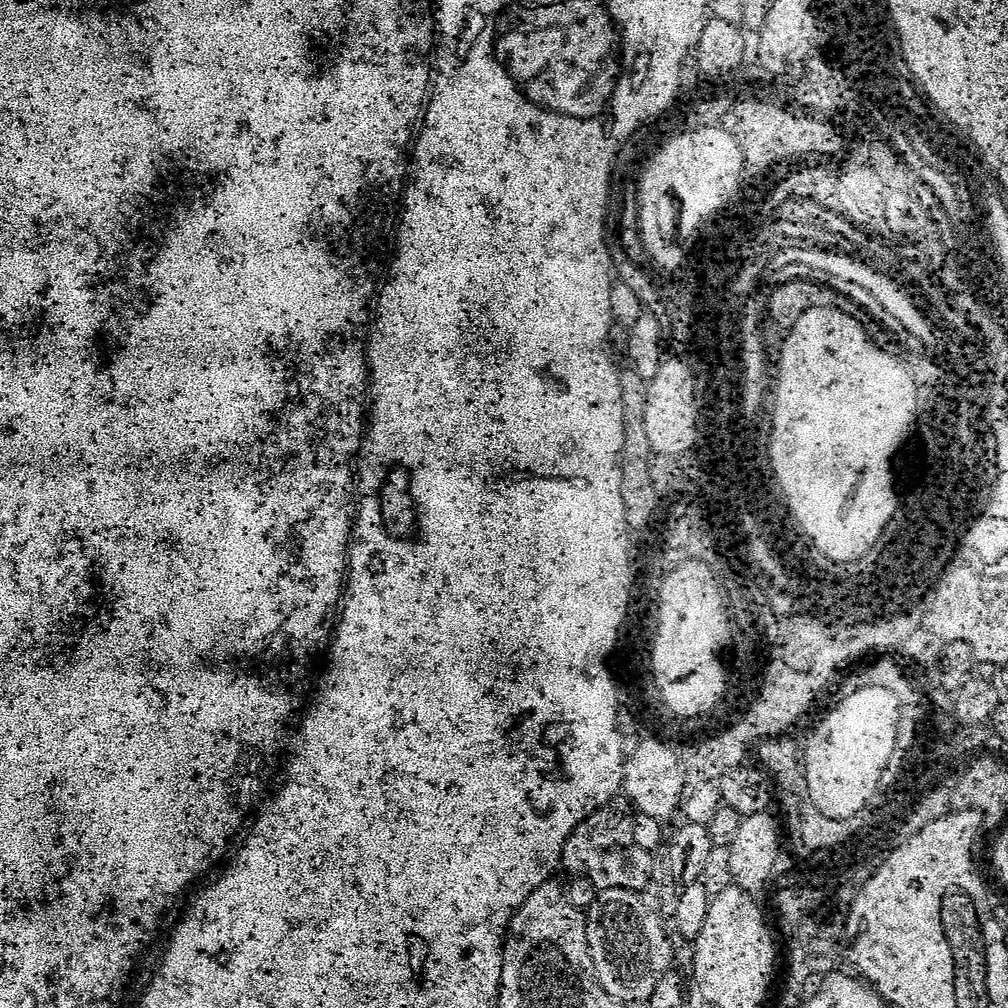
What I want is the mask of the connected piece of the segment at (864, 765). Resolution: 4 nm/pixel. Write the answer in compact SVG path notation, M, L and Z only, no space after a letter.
M866 686L848 696L841 695L836 705L816 724L808 736L808 745L802 748L802 765L805 786L813 805L828 818L846 819L866 805L878 786L882 770L894 754L894 738L900 725L900 702L896 695L882 686Z

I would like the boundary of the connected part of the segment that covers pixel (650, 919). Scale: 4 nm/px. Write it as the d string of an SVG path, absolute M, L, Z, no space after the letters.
M602 888L597 891L584 912L586 946L592 963L592 975L596 977L602 991L615 1000L647 1001L650 990L654 990L654 985L658 983L658 978L662 978L662 974L669 971L674 964L672 946L668 941L666 928L662 926L664 924L661 917L651 907L648 909L640 898L637 893L625 888Z

